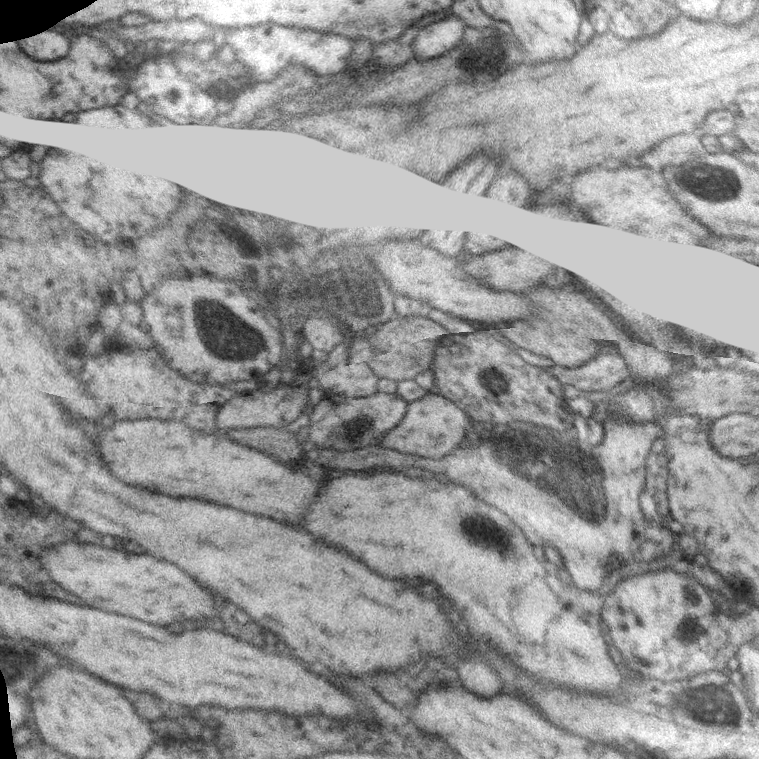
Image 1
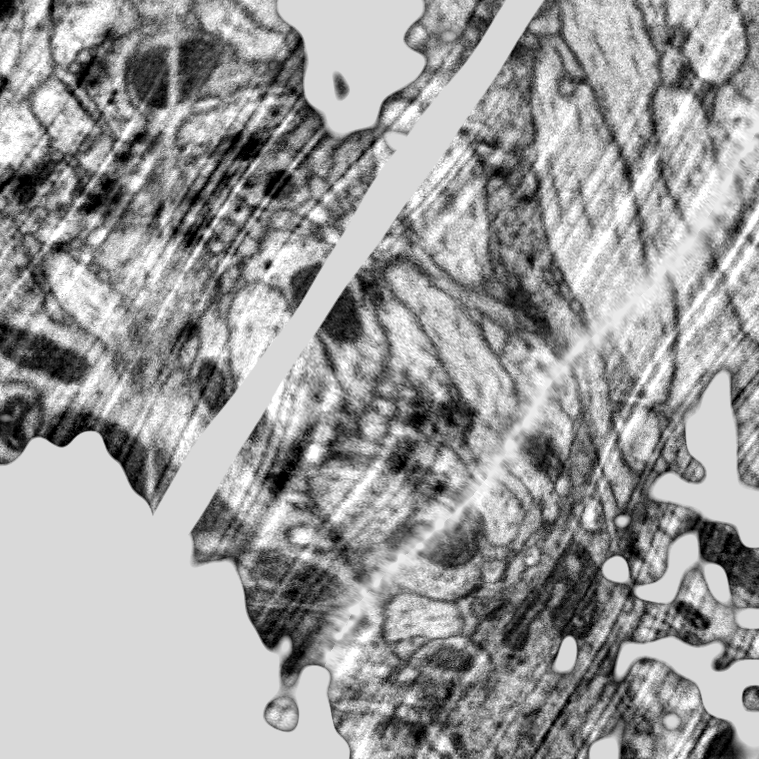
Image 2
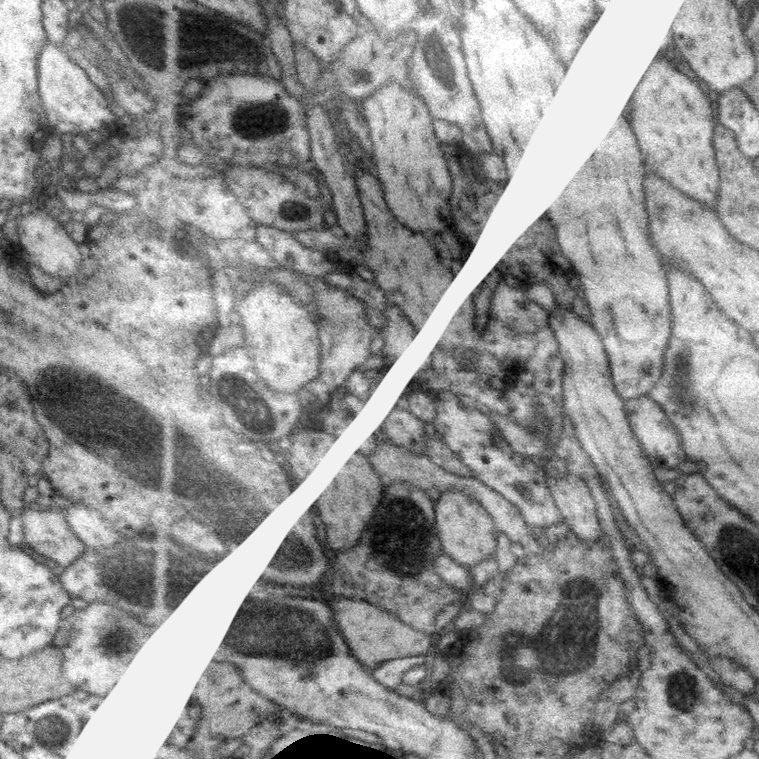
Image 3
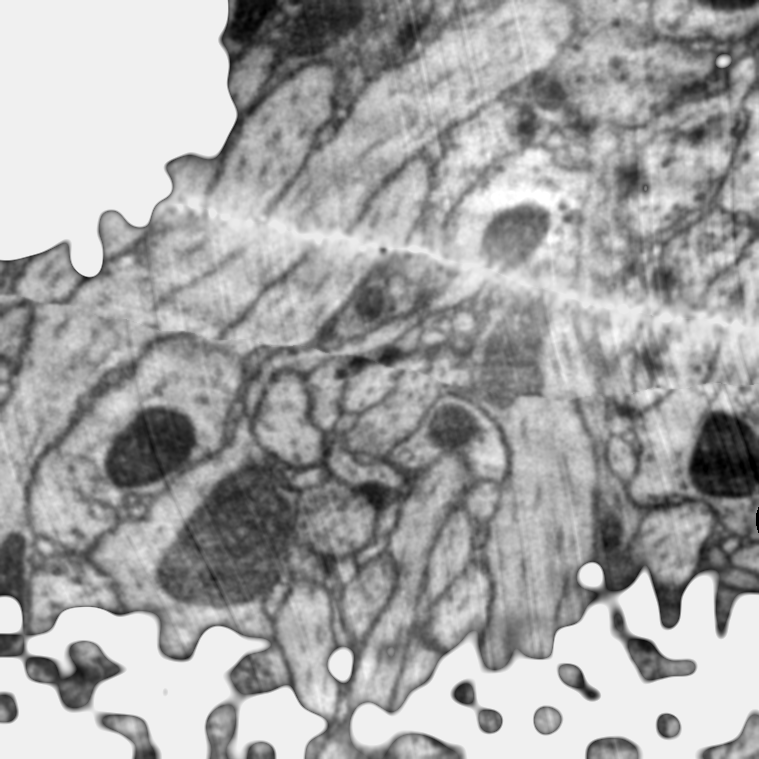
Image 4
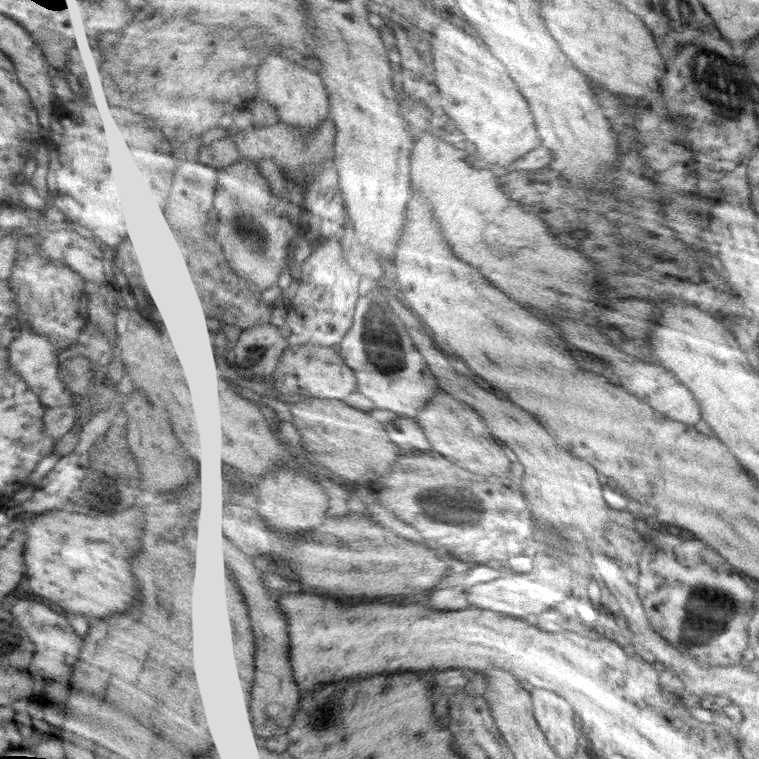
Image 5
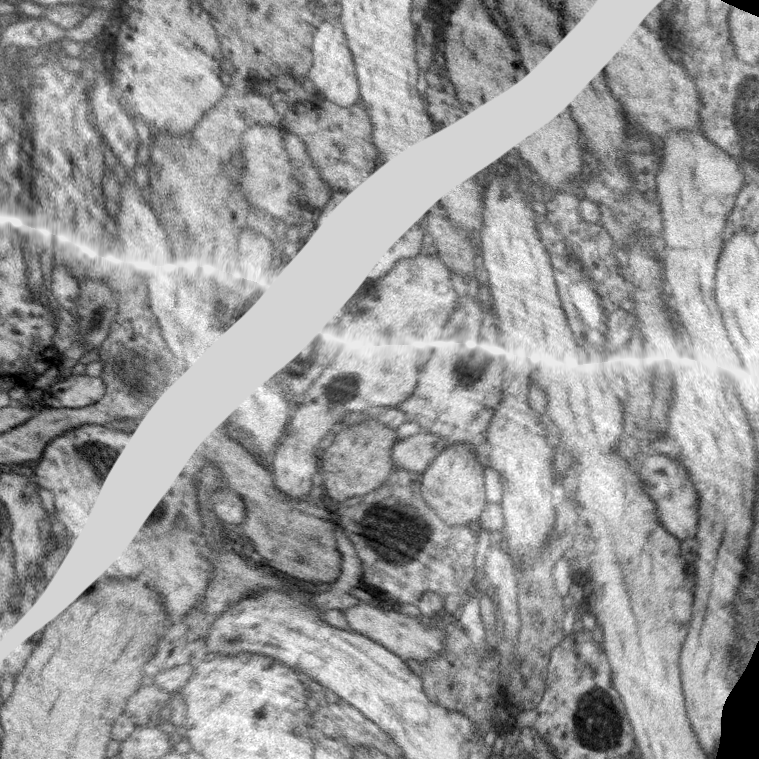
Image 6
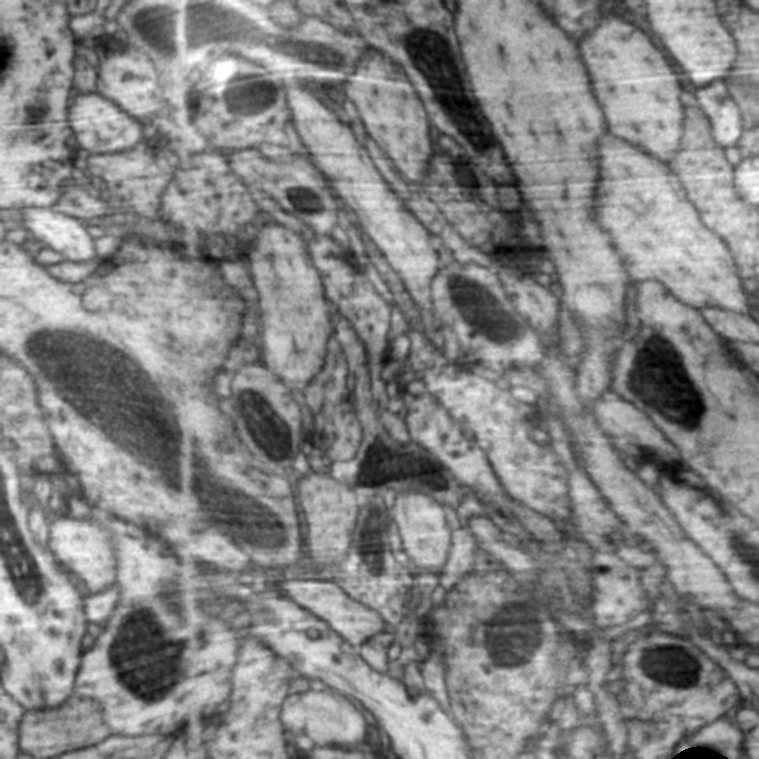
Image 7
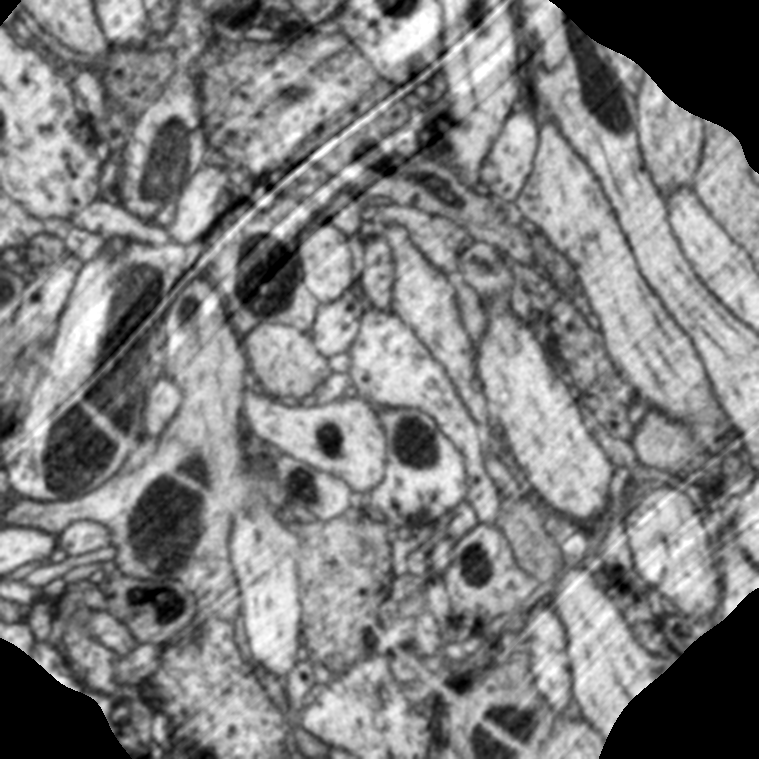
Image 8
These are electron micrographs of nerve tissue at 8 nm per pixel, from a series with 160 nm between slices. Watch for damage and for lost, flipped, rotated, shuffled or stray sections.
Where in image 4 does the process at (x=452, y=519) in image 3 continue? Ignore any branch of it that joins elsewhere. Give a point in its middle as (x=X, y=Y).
(x=281, y=429)

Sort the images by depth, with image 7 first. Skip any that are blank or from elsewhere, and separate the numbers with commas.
7, 3, 2, 8, 6, 5, 1, 4

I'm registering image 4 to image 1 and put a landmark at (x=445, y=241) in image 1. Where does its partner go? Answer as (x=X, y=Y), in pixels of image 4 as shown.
(x=498, y=468)

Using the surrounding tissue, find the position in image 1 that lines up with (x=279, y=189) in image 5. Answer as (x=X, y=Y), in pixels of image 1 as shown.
(x=188, y=357)

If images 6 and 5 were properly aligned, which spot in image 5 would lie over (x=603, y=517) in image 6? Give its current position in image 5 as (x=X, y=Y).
(x=607, y=433)

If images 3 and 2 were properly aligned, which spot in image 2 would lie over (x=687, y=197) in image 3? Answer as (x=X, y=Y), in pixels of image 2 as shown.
(x=679, y=210)

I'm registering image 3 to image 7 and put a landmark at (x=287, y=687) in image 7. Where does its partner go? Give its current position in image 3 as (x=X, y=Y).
(x=292, y=727)

